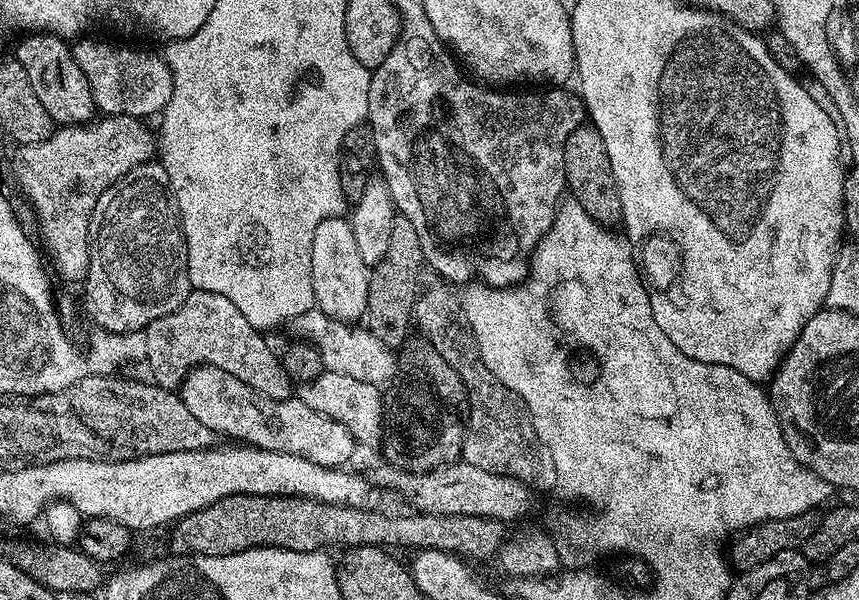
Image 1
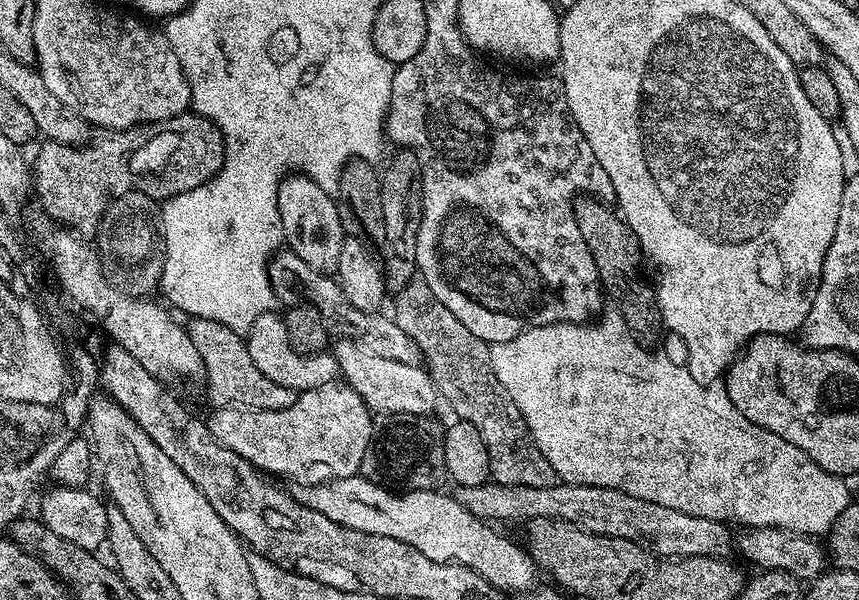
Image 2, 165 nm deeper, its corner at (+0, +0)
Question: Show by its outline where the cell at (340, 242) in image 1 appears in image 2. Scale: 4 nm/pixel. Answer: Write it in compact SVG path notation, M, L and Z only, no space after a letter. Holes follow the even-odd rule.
M289 174L284 177L278 190L278 212L290 251L298 254L298 258L302 258L302 262L306 262L306 266L315 272L335 273L346 237L342 218L330 193L319 188L308 176Z

